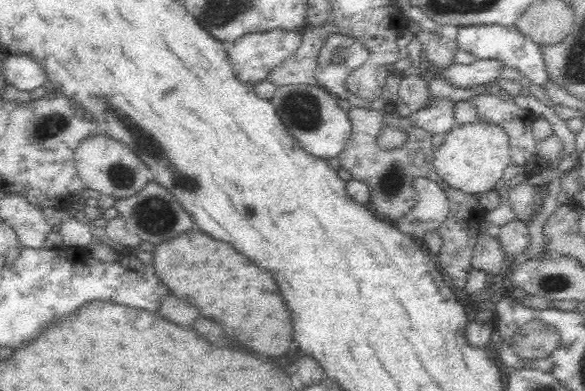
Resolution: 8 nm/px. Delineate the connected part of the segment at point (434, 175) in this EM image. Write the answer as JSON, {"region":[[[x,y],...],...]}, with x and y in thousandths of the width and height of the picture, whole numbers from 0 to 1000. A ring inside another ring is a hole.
{"region":[[[602,274],[595,284],[595,304],[602,315],[602,350],[595,355],[595,371],[588,376],[588,386],[578,396],[581,417],[588,432],[598,437],[602,458],[612,463],[626,463],[632,473],[632,519],[643,535],[643,550],[663,560],[663,565],[677,565],[684,555],[691,555],[694,545],[704,540],[704,529],[715,519],[715,499],[708,488],[708,448],[718,453],[735,453],[745,468],[756,468],[762,499],[766,499],[766,519],[769,519],[769,550],[766,560],[759,560],[752,596],[752,642],[745,657],[752,668],[752,688],[759,698],[759,708],[766,714],[769,734],[776,744],[793,744],[803,714],[803,693],[807,683],[807,657],[810,657],[810,621],[814,621],[814,601],[817,601],[817,570],[827,555],[827,545],[834,535],[821,529],[821,499],[807,499],[807,494],[793,494],[786,483],[769,478],[766,468],[759,468],[759,458],[749,448],[745,427],[742,427],[742,371],[738,355],[742,345],[735,345],[728,330],[708,320],[701,309],[701,299],[684,299],[680,289],[660,289],[653,284],[636,284],[636,279],[619,279],[619,274]],[[653,320],[680,320],[694,335],[701,335],[701,366],[694,381],[677,381],[677,386],[653,386],[646,376],[646,345],[650,345],[650,325]]]}

